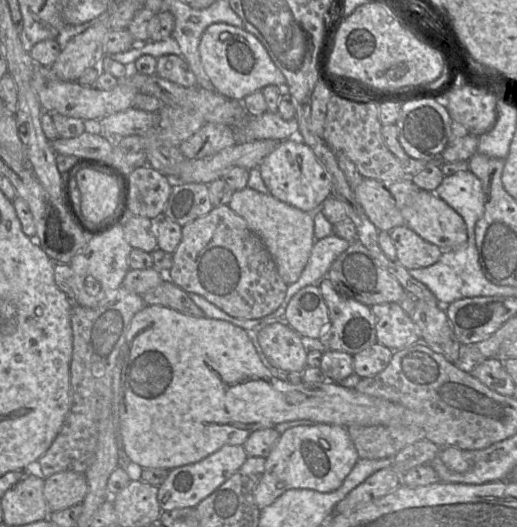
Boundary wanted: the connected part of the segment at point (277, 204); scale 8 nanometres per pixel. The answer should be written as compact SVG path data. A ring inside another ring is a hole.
M248 187L234 191L228 206L241 216L263 241L282 280L287 285L296 282L307 264L315 242L312 213L280 201L272 194L263 194Z

